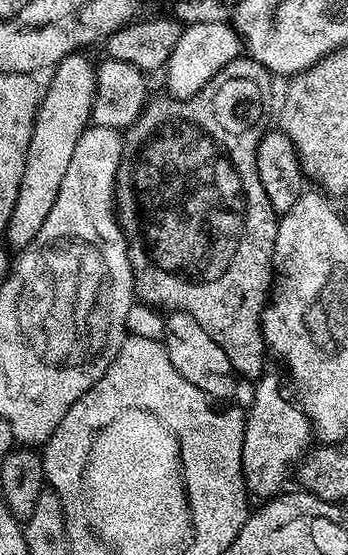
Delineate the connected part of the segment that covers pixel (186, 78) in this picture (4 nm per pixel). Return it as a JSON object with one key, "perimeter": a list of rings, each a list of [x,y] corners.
{"perimeter":[[[191,22],[189,26],[176,41],[176,49],[172,49],[164,68],[166,87],[170,90],[167,92],[179,101],[198,94],[218,72],[226,69],[231,59],[237,59],[240,55],[240,36],[229,22]]]}

